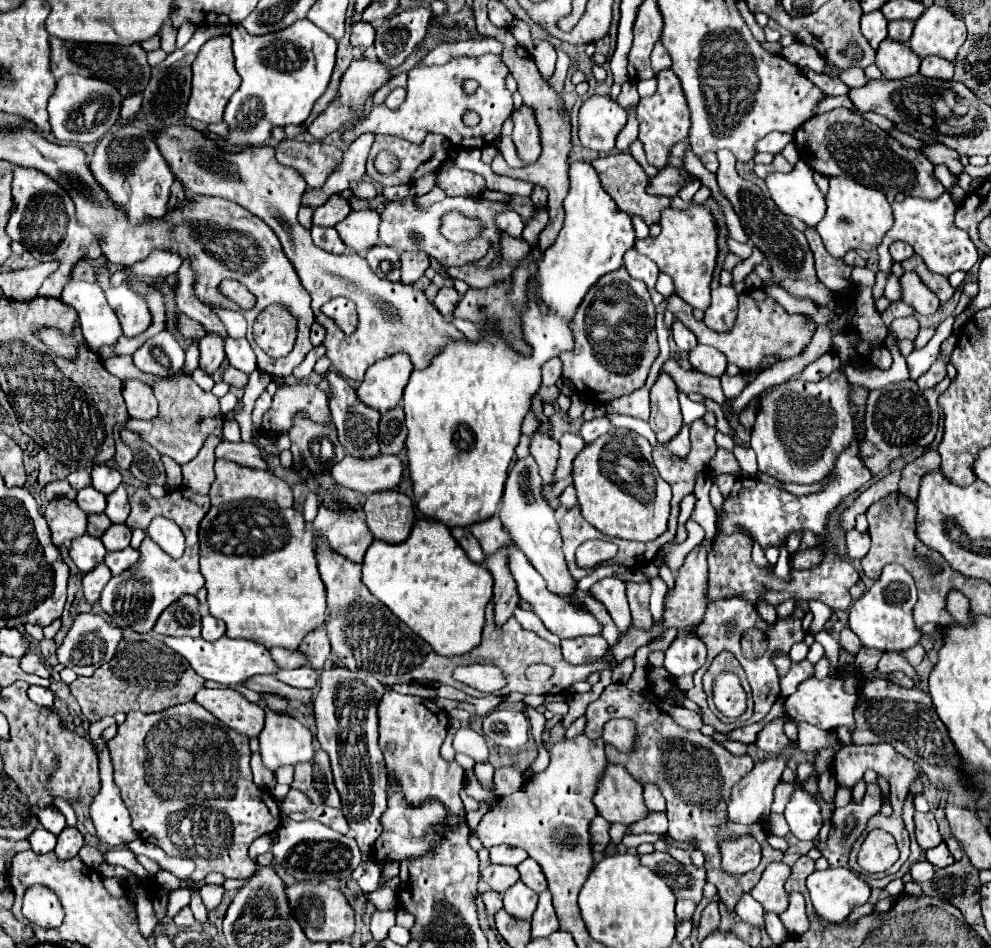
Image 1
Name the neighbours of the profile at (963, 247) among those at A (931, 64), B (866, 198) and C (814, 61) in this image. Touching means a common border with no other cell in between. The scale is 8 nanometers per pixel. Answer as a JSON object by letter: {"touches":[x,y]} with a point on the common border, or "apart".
{"A":"apart","B":{"touches":[889,229]},"C":"apart"}

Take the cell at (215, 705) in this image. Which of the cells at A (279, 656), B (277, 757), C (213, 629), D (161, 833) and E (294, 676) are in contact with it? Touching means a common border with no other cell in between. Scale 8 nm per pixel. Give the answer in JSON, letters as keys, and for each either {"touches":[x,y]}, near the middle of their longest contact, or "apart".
{"A":"apart","B":{"touches":[252,703]},"C":"apart","D":{"touches":[219,720]},"E":"apart"}

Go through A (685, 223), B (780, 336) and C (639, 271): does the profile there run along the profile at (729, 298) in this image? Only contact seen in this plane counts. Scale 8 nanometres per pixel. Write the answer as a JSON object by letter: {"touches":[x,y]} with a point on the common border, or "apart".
{"A":{"touches":[709,301]},"B":{"touches":[714,329]},"C":"apart"}

